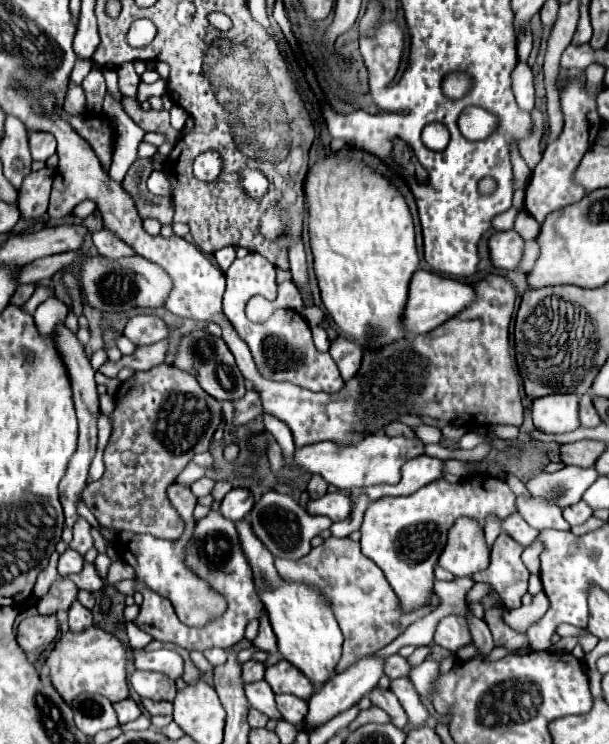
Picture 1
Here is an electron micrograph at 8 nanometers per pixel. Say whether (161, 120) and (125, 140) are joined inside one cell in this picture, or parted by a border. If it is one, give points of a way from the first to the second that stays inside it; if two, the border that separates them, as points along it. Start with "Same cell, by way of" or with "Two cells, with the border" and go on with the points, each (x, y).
Two cells, with the border (120, 102), (124, 110), (130, 115), (130, 118), (146, 132)

